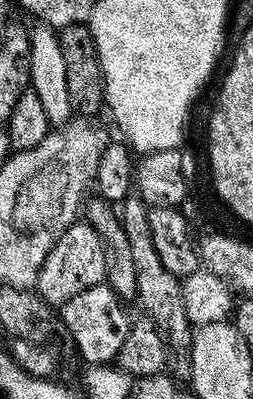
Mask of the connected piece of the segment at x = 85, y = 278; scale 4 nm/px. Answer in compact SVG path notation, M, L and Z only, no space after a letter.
M77 222L60 235L52 247L52 252L43 260L35 280L35 291L41 300L49 306L63 306L78 294L91 288L99 288L105 283L108 262L104 252L106 248L100 237L84 222Z

